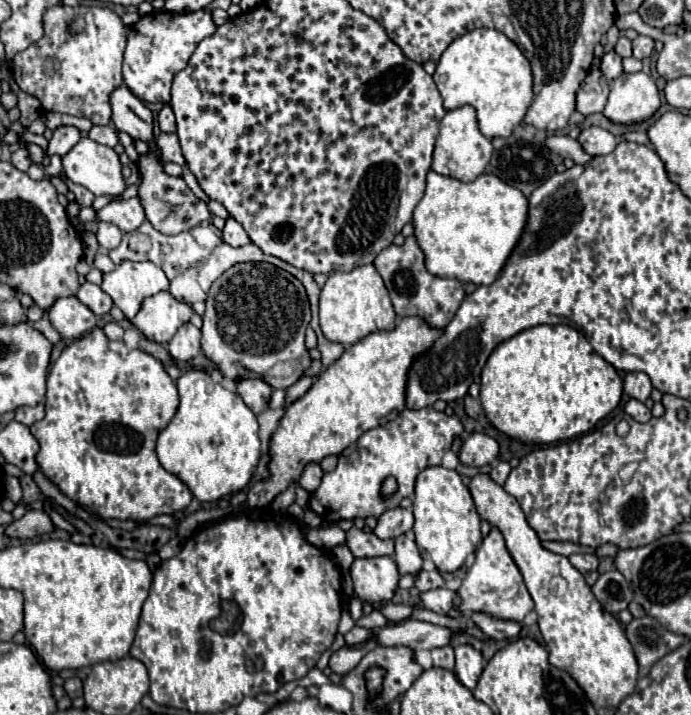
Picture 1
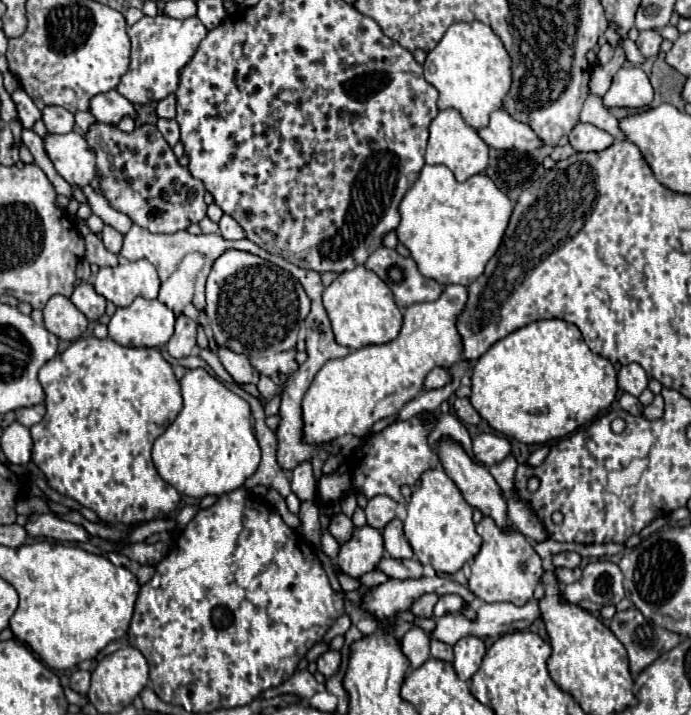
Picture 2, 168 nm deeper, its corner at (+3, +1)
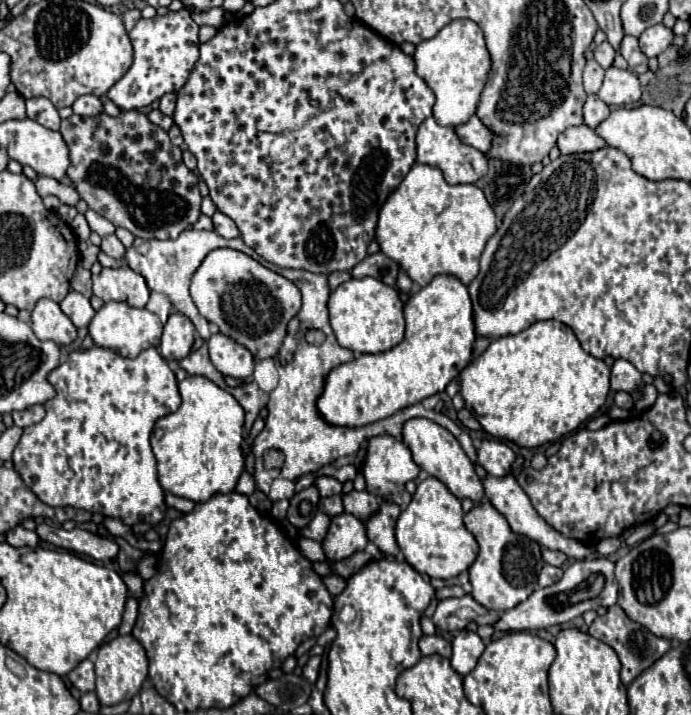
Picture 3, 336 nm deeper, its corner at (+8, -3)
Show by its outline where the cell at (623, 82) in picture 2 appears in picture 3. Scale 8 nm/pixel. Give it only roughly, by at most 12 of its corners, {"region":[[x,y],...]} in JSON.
{"region":[[608,67],[598,97],[610,107],[634,105],[642,95],[636,73]]}

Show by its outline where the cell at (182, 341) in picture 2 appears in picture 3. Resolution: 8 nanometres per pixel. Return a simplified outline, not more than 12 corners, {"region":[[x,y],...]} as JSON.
{"region":[[182,313],[164,325],[160,355],[180,361],[194,343],[194,325]]}

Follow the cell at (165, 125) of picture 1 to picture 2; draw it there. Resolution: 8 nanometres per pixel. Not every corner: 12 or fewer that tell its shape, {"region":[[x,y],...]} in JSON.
{"region":[[175,95],[159,101],[157,115],[175,119]]}

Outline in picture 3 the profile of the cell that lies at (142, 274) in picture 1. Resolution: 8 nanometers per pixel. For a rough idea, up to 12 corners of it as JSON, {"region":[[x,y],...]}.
{"region":[[130,267],[102,269],[92,293],[104,303],[146,307],[146,279]]}

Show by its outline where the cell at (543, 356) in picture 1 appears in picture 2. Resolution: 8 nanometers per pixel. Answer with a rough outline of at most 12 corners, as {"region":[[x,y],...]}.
{"region":[[563,319],[483,353],[471,405],[519,443],[561,439],[617,395]]}

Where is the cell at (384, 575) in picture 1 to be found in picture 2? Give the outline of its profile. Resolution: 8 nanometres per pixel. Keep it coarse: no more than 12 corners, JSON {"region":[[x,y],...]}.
{"region":[[355,527],[337,565],[359,579],[375,569],[385,547],[379,529]]}

